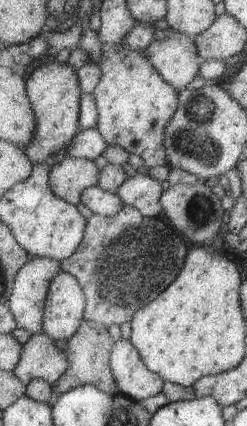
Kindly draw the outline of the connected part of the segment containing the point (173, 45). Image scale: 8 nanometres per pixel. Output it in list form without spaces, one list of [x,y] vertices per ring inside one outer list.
[[[169,29],[162,40],[151,39],[141,50],[158,75],[177,91],[195,78],[199,70],[199,56],[192,38]]]

